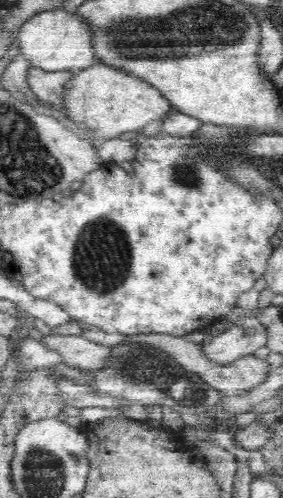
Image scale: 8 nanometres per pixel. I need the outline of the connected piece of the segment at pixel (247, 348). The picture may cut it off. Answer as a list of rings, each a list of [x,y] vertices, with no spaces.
[[[246,315],[237,324],[228,325],[223,333],[214,333],[210,343],[201,344],[201,351],[215,365],[228,365],[240,357],[253,355],[267,341],[266,328],[255,316]]]

